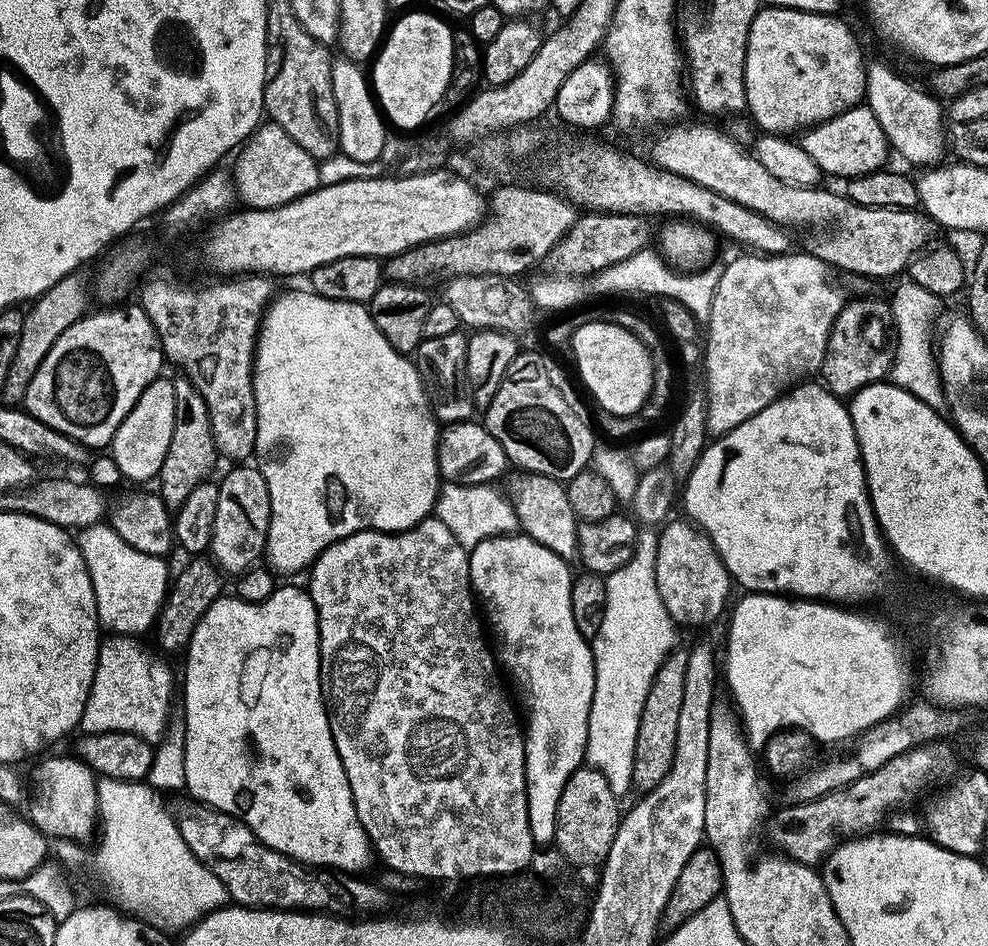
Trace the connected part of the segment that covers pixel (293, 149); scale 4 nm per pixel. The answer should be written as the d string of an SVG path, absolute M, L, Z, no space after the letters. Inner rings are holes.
M261 123L260 127L244 141L235 156L236 165L230 168L232 183L237 197L241 201L245 200L248 203L245 205L249 209L281 208L283 204L302 198L315 188L321 187L318 161L298 146L282 126L276 123Z

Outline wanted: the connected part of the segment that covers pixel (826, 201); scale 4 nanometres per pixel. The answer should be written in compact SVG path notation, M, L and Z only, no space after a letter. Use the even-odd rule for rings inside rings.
M680 124L668 126L664 133L652 144L651 163L657 168L665 168L668 172L678 174L682 178L690 178L690 182L698 182L698 186L706 186L706 190L714 190L766 218L770 222L781 224L783 228L795 230L805 228L812 232L811 255L817 256L829 269L841 268L844 272L853 272L856 276L896 276L907 269L913 256L933 239L934 224L928 216L907 208L871 208L858 206L847 195L827 192L824 186L815 188L799 188L790 180L774 178L762 162L756 160L751 151L744 152L740 144L735 144L724 132L716 128L707 128L704 124Z

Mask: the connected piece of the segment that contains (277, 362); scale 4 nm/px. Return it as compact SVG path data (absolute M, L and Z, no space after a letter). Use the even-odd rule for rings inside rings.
M311 290L284 292L281 296L279 293L269 304L268 311L260 322L260 334L256 338L256 354L252 365L252 385L258 422L254 460L262 478L266 478L266 486L270 490L272 517L268 527L266 560L269 560L267 563L277 573L294 571L296 556L301 556L305 562L311 562L321 552L325 552L335 540L341 540L355 532L365 532L368 528L376 532L408 532L433 515L442 487L440 463L436 453L442 428L437 421L425 377L421 369L416 369L410 360L383 337L381 330L374 324L369 309L363 304L322 298Z

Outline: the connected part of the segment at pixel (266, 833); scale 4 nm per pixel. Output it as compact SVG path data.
M277 587L268 600L260 603L239 600L235 595L224 594L215 600L202 614L194 634L190 638L184 660L184 715L185 728L185 782L187 791L197 796L201 805L216 808L235 820L242 820L251 832L266 846L286 854L291 860L324 870L356 872L374 860L374 849L368 840L366 830L356 813L356 804L350 794L350 782L346 782L346 770L342 770L342 758L334 746L332 731L328 725L328 711L324 705L324 691L320 688L320 631L318 614L303 587Z

